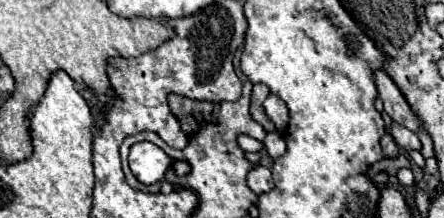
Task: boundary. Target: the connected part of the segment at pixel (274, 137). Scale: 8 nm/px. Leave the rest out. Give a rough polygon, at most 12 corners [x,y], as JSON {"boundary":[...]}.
{"boundary":[[276,131],[266,135],[264,145],[272,159],[286,153],[286,141]]}

